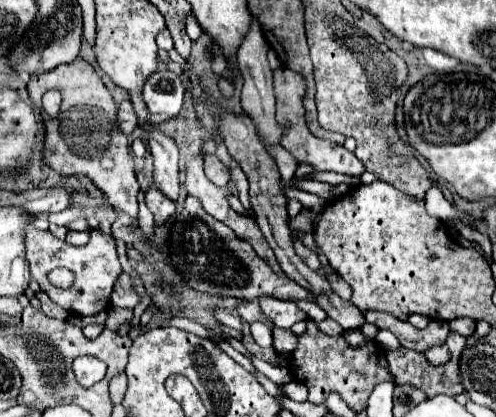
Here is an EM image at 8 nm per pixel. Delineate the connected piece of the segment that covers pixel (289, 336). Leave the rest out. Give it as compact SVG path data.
M276 329L274 331L274 349L276 351L290 355L296 349L296 343L298 343L298 337L290 329Z

